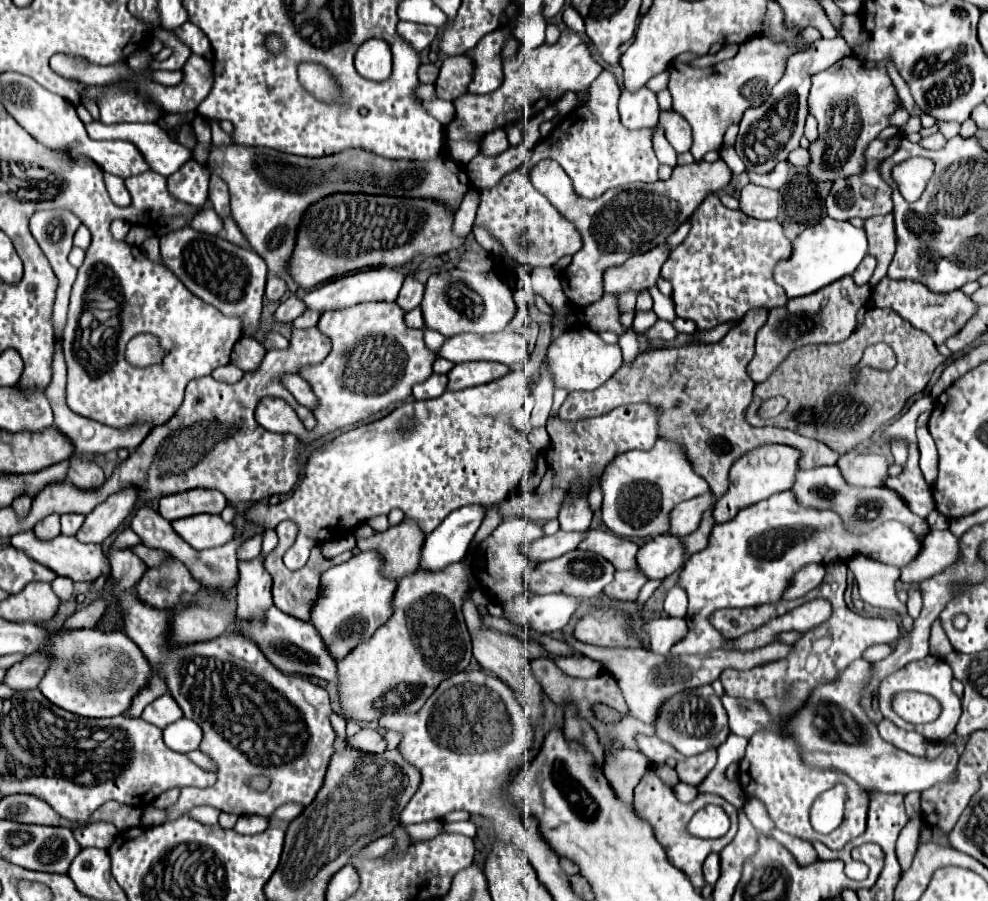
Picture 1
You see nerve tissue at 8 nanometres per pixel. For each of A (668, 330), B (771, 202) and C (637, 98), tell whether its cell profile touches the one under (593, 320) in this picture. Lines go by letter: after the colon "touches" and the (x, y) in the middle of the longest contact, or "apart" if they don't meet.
A: apart
B: apart
C: apart

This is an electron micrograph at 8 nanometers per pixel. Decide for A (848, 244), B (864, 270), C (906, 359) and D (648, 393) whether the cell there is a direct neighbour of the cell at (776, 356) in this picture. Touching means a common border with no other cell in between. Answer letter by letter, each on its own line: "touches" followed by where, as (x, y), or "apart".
A: touches (820, 288)
B: touches (858, 284)
C: touches (810, 343)
D: touches (757, 332)

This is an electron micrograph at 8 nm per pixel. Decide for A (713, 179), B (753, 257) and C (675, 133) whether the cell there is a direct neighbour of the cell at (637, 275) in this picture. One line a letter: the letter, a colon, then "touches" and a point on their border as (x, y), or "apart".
A: touches (627, 260)
B: touches (665, 261)
C: apart

